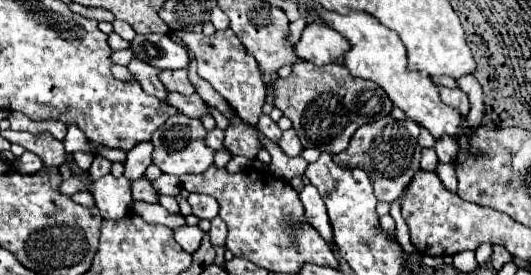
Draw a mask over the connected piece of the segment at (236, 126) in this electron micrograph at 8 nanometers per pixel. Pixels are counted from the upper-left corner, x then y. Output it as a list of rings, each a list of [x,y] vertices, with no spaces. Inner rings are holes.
[[[238,118],[230,122],[230,128],[224,136],[224,146],[232,152],[232,156],[246,156],[250,160],[256,158],[256,152],[262,148],[254,128],[246,122],[240,122]]]

